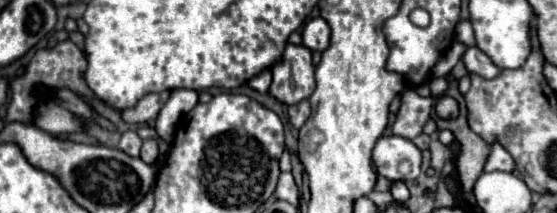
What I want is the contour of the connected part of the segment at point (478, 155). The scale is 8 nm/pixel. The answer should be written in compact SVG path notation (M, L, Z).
M452 82L446 94L456 98L458 106L460 106L460 116L454 118L458 122L458 132L452 132L456 136L456 140L462 144L462 152L458 156L456 166L458 166L458 174L460 174L460 180L462 180L462 188L464 190L472 190L476 178L484 170L484 164L486 164L488 154L490 154L490 148L478 134L474 134L468 128L468 124L466 124L466 104L464 104L462 94L458 92L458 84Z

